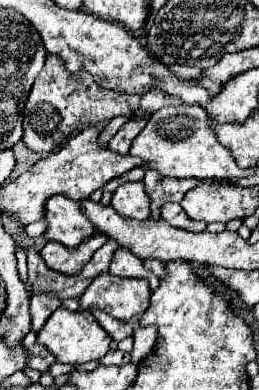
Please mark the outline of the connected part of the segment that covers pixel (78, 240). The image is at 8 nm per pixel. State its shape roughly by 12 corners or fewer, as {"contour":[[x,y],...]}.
{"contour":[[64,194],[46,204],[46,240],[68,248],[96,234],[82,204]]}

